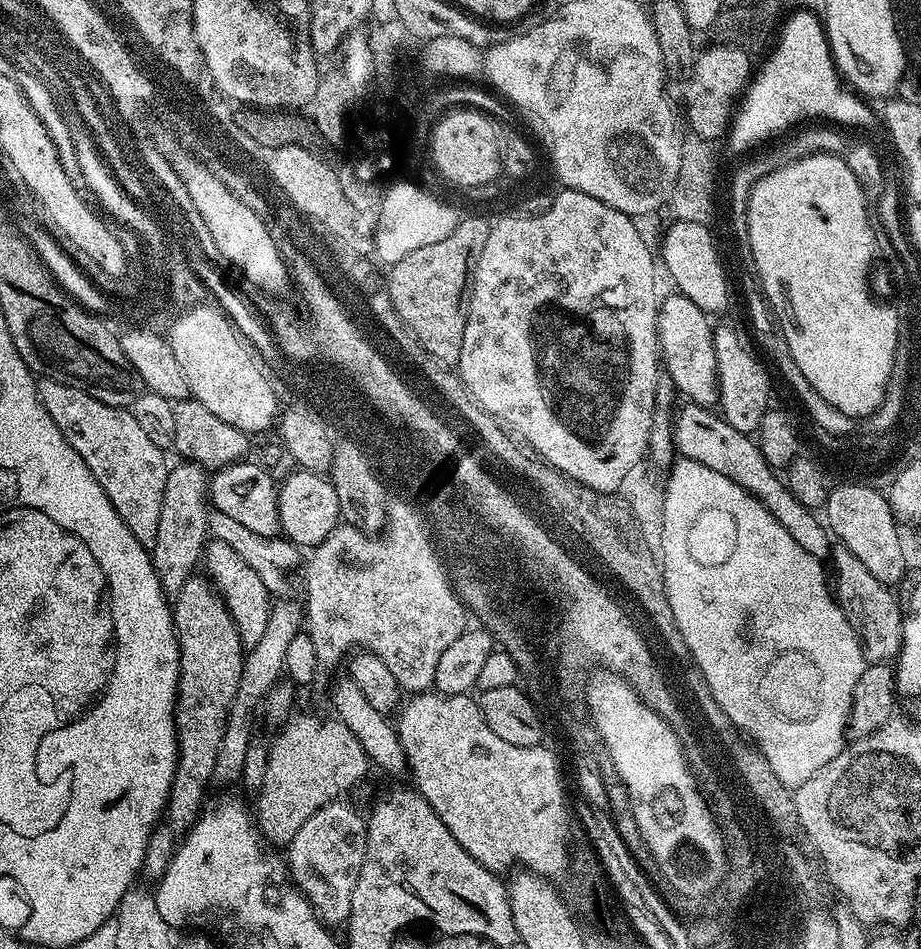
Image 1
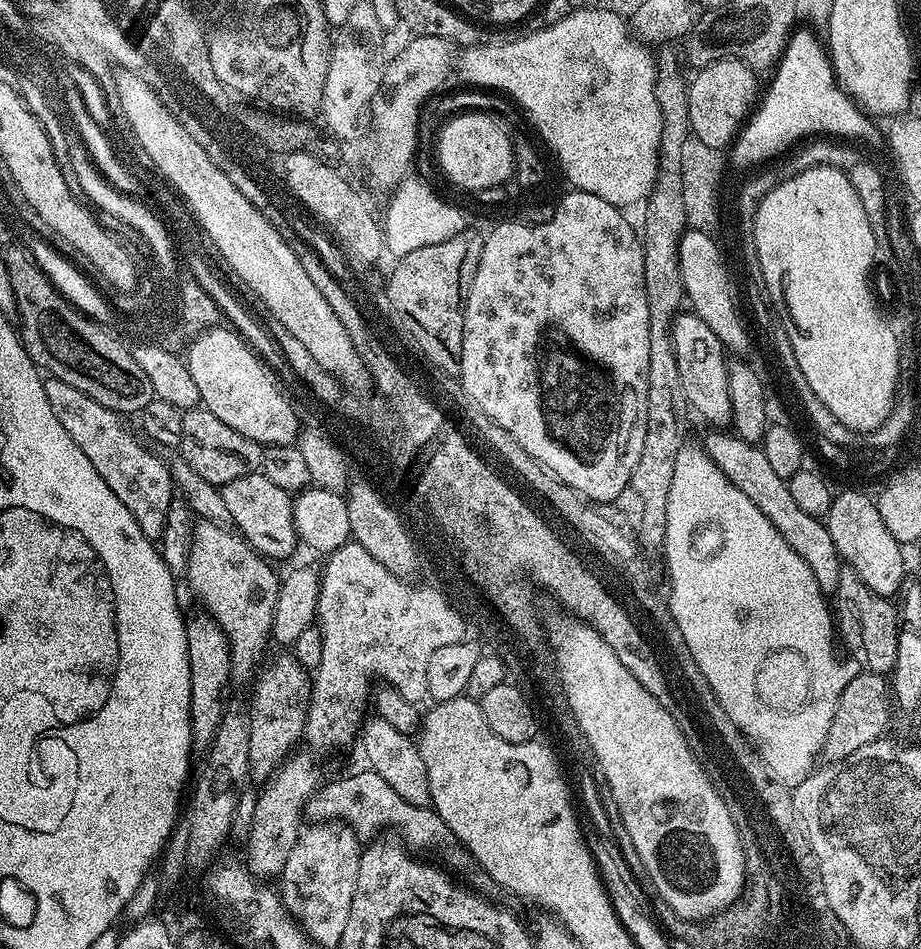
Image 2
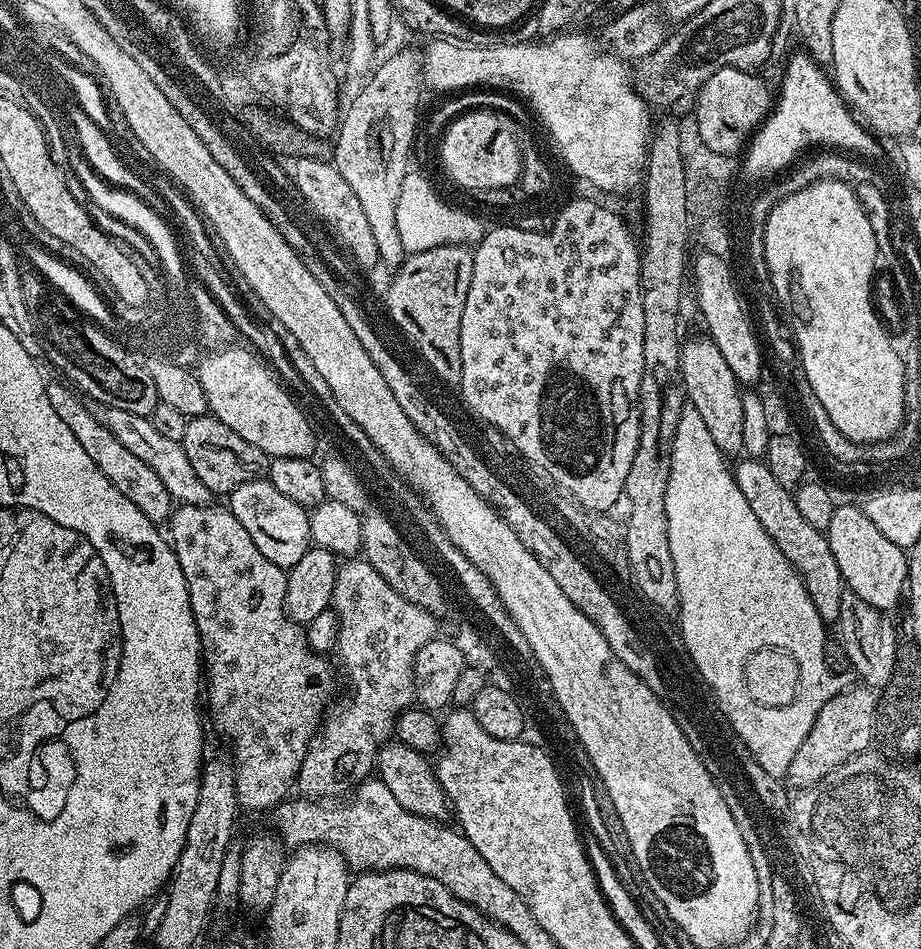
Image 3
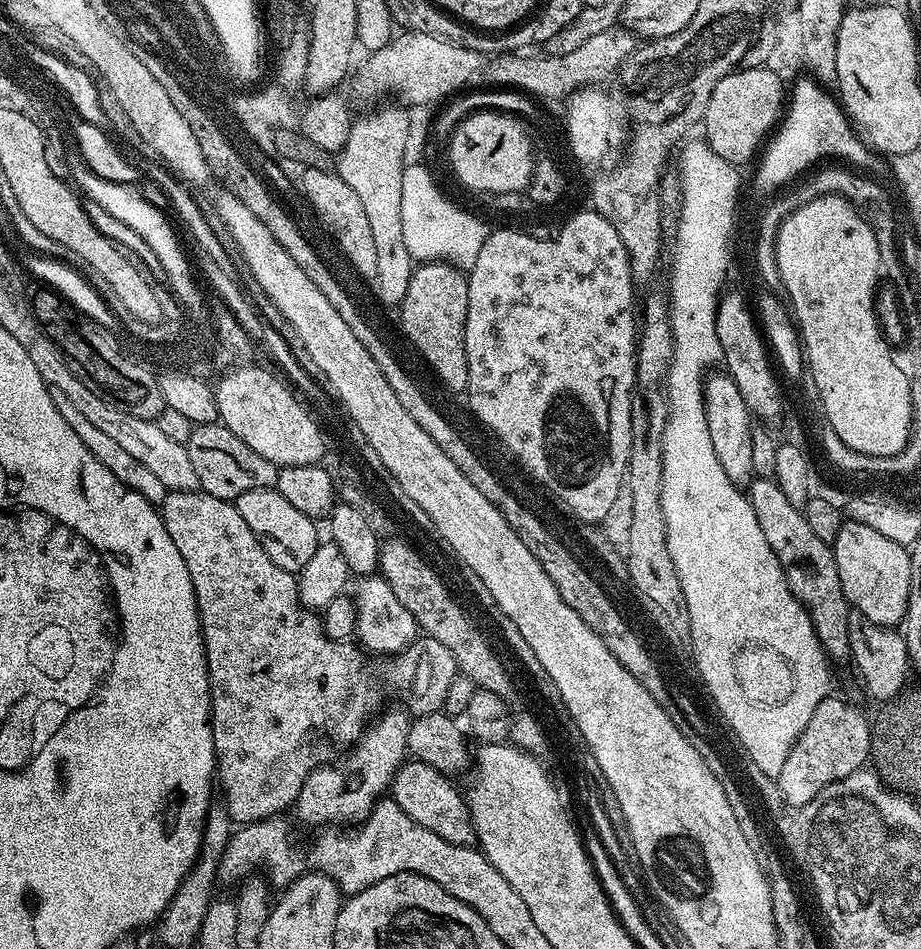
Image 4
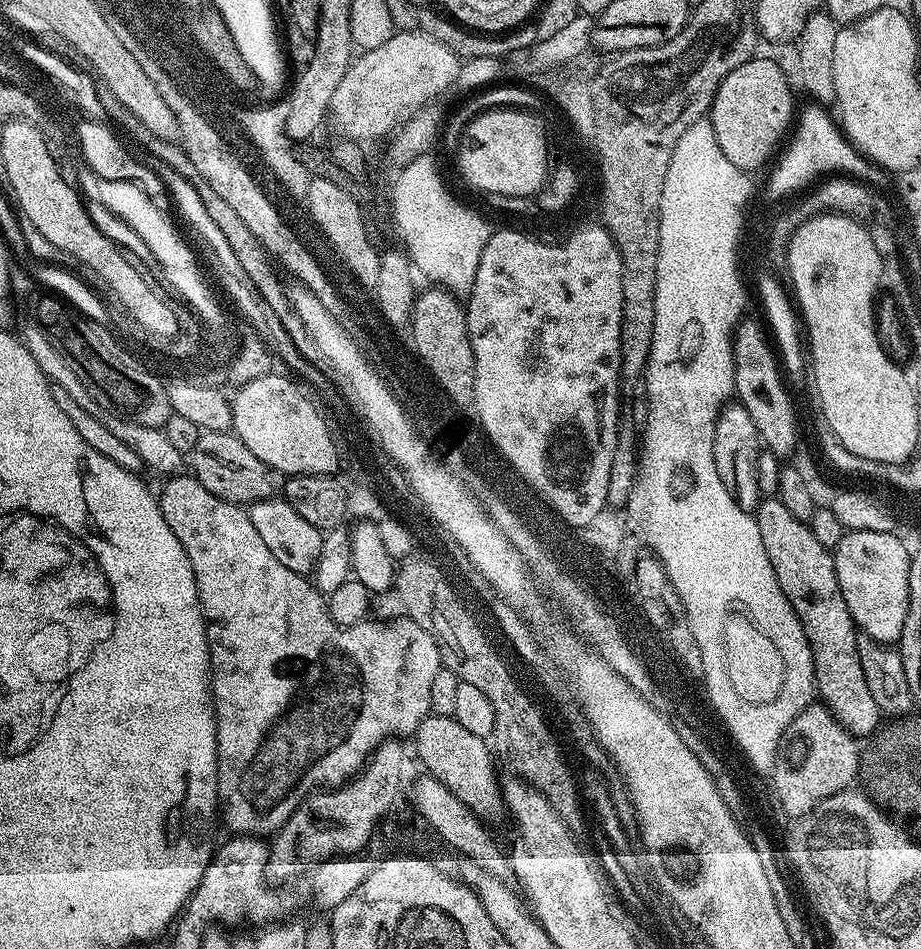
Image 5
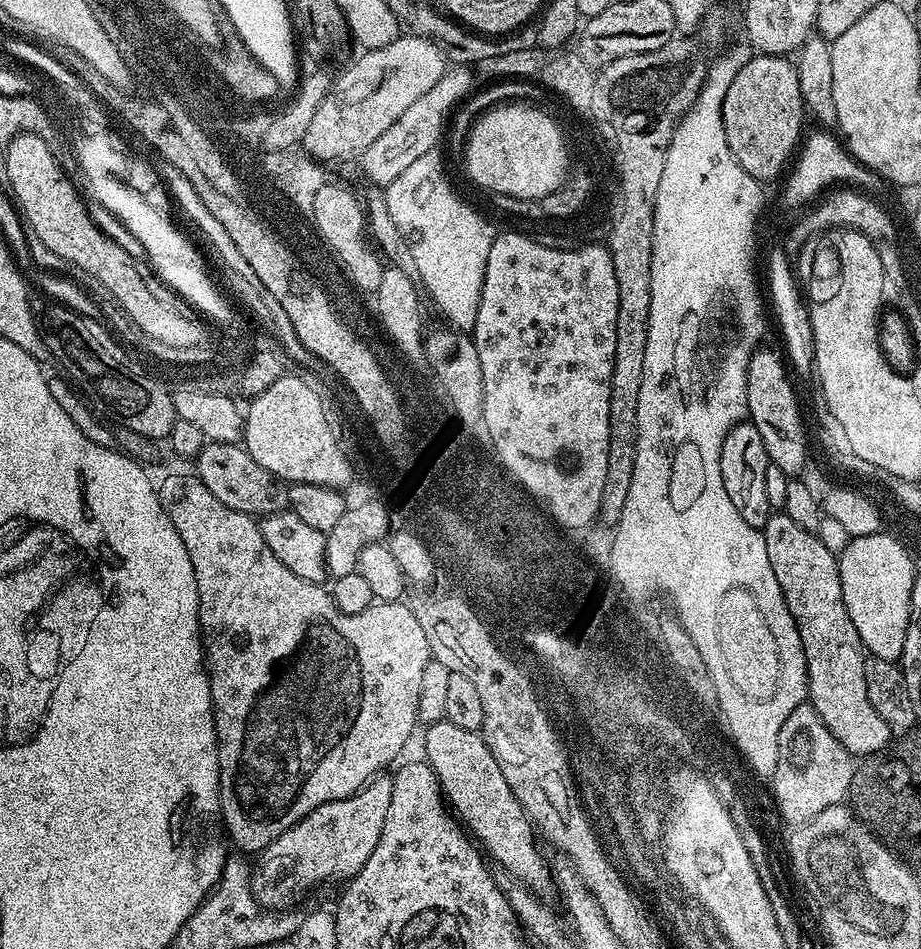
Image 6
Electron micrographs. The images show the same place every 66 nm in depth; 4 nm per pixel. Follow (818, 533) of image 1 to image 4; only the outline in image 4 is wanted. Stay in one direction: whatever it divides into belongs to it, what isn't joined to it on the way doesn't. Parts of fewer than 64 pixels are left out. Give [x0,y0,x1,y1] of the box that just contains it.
[746,479,850,661]

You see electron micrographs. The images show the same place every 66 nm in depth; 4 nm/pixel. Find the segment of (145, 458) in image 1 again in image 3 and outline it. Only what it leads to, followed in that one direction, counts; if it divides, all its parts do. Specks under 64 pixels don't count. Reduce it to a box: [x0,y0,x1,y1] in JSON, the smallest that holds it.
[48,383,174,525]

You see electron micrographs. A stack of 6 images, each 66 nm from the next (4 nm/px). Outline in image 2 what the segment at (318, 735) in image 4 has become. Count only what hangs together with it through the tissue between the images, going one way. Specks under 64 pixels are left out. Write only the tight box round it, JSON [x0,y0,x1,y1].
[186,520,310,782]

